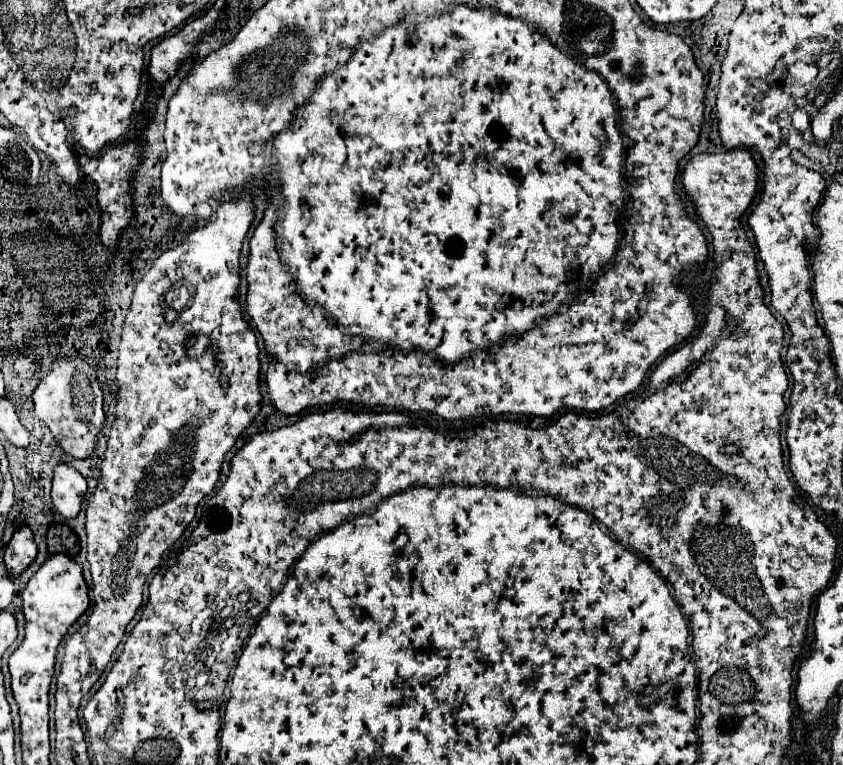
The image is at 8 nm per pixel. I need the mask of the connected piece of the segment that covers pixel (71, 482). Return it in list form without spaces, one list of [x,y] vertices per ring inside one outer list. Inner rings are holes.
[[[59,464],[55,468],[51,498],[61,516],[75,518],[85,500],[85,492],[87,492],[87,482],[73,466]]]

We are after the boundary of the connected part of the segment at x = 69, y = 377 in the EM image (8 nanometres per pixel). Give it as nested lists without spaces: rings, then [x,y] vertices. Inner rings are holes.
[[[81,358],[55,360],[51,372],[39,382],[37,390],[33,392],[33,402],[37,418],[49,426],[65,454],[79,460],[91,458],[95,454],[97,440],[105,422],[105,412],[103,392],[95,378],[95,370],[89,364],[81,362]]]

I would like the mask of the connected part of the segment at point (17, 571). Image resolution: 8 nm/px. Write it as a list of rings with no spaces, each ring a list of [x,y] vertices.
[[[23,526],[13,534],[5,550],[5,566],[9,574],[21,576],[33,564],[35,556],[37,556],[37,546],[33,542],[33,534],[27,526]]]

